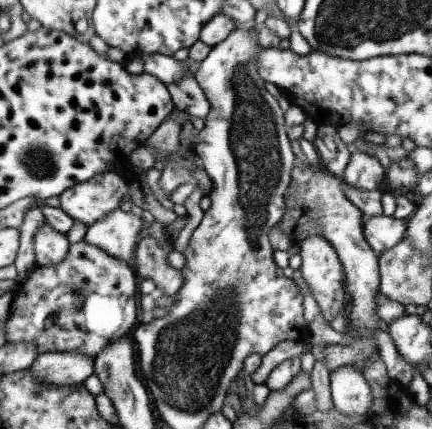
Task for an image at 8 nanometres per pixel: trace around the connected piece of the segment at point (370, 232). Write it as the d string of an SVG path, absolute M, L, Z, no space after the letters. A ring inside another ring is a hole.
M385 215L373 217L363 223L363 237L375 254L383 254L393 250L397 243L405 237L408 219L385 217Z

